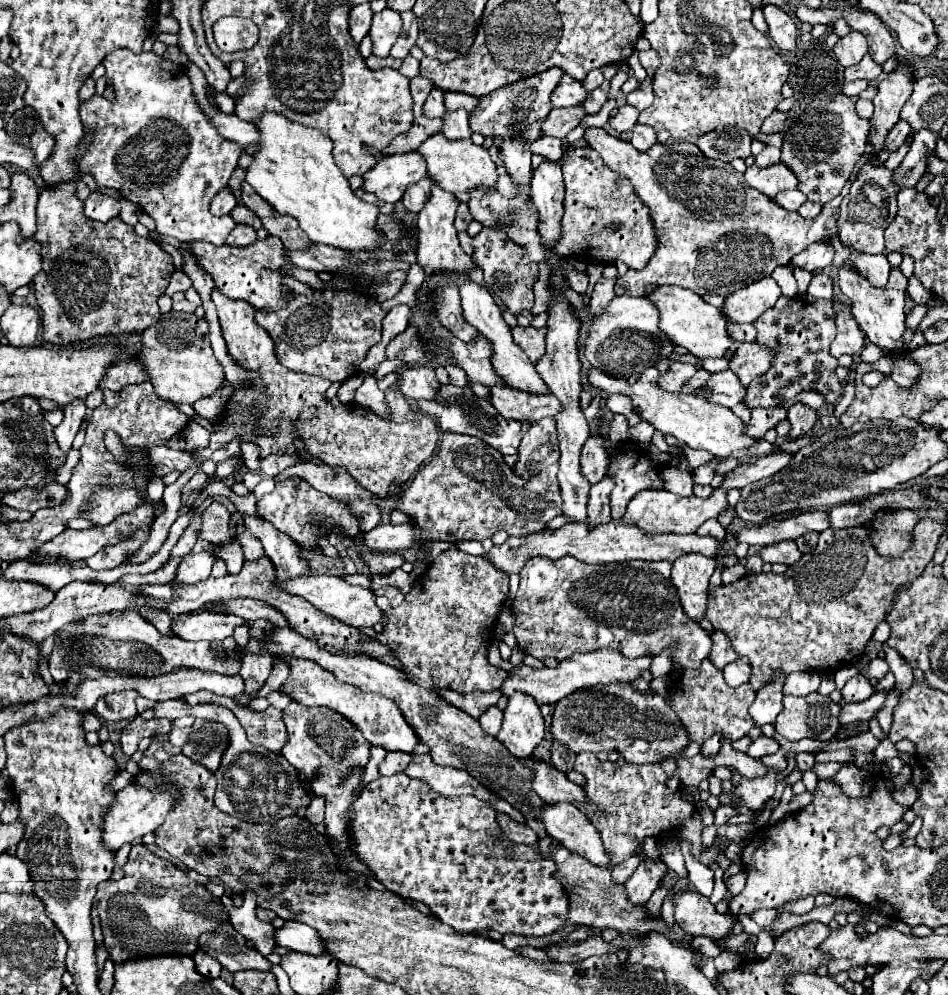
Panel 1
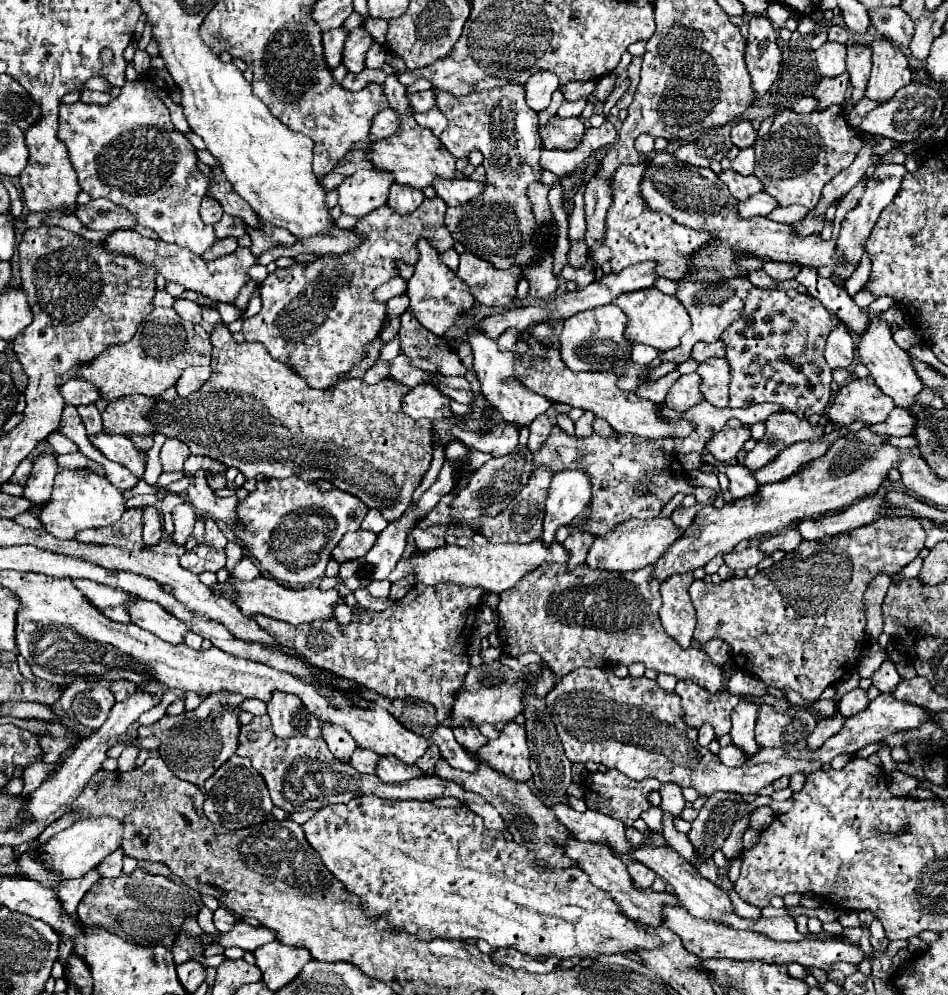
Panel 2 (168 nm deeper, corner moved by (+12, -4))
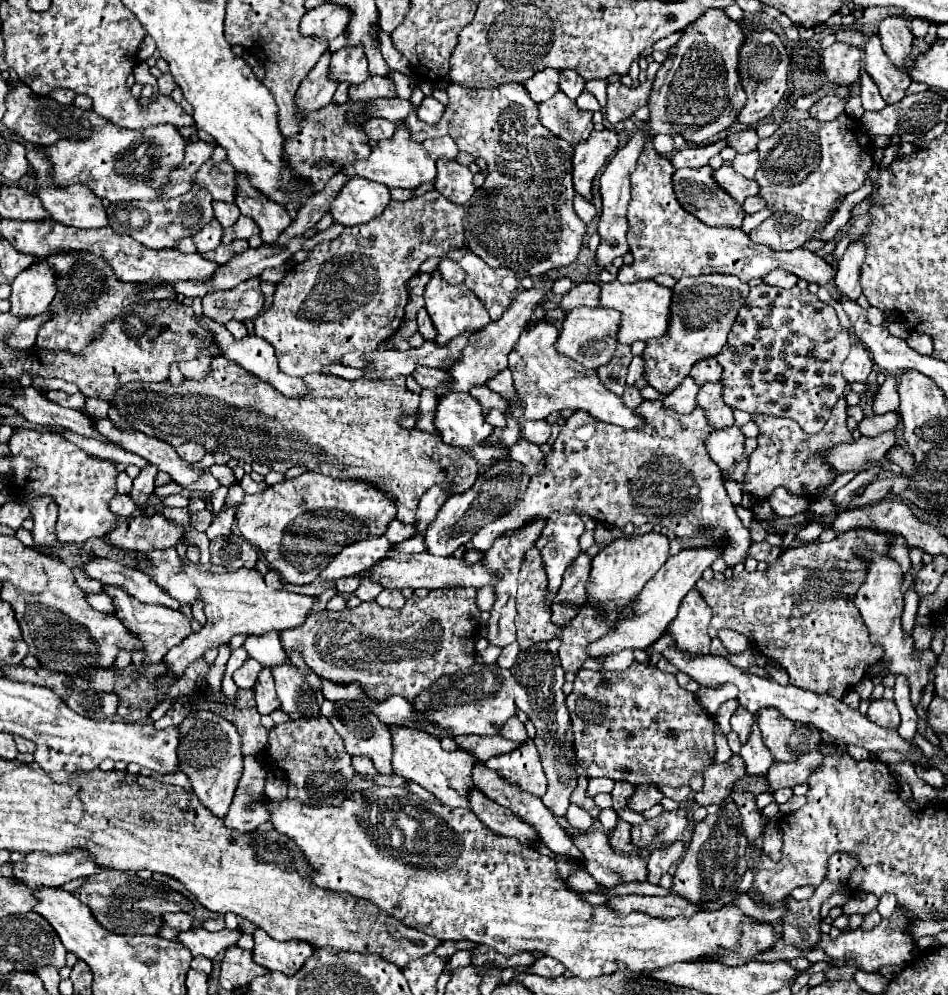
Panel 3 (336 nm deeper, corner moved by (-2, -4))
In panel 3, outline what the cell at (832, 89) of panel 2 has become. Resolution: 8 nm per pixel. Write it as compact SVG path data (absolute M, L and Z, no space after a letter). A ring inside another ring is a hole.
M830 93L830 95L824 95L822 99L818 99L812 107L810 107L810 115L818 121L832 121L836 119L840 113L844 113L844 99Z

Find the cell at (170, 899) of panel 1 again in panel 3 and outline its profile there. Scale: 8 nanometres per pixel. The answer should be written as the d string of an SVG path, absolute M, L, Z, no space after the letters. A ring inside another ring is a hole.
M108 871L88 877L88 883L74 891L74 895L86 903L96 921L120 935L158 935L164 923L166 911L192 911L194 903L182 893L168 889L164 883L154 879L142 879L124 871Z

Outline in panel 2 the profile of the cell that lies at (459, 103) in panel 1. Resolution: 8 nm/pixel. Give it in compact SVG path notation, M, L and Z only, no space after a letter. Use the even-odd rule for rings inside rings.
M406 91L408 95L408 105L414 109L414 111L428 111L436 101L434 101L434 91L424 91L424 93L410 93Z

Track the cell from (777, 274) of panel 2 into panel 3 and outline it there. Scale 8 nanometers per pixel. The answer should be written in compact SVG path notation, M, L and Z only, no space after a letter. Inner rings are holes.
M776 269L776 271L772 271L770 275L766 275L764 281L766 281L768 285L776 285L776 287L790 289L790 287L794 287L794 285L798 283L798 277L794 277L792 273L786 273L786 271L782 271L782 269Z

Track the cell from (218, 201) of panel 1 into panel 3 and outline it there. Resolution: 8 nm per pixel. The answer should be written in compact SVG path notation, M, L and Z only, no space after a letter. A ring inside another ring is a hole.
M214 201L214 217L220 221L222 227L230 227L230 225L234 225L238 221L240 209L234 203Z

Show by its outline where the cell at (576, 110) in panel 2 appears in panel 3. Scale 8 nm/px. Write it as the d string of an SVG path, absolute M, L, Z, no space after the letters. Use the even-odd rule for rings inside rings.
M584 91L584 93L576 99L576 105L578 105L578 109L582 109L582 111L600 111L598 99L596 99L592 93L588 93L588 91Z

